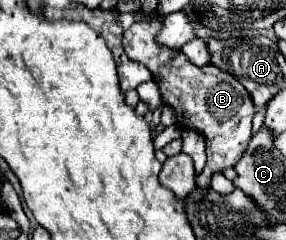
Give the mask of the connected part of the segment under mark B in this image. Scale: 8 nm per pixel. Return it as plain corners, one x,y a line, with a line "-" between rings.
159,20
135,22
123,32
123,48
131,60
151,70
153,80
161,90
163,104
171,106
175,112
175,126
181,130
197,130
205,138
207,164
197,176
197,188
207,190
213,174
219,174
225,168
235,168
237,158
245,154
245,146
249,146
251,138
251,120
257,110
249,98
249,92
231,74
211,64
203,68
193,66
181,50
157,44
155,38
159,36
161,28
163,24

